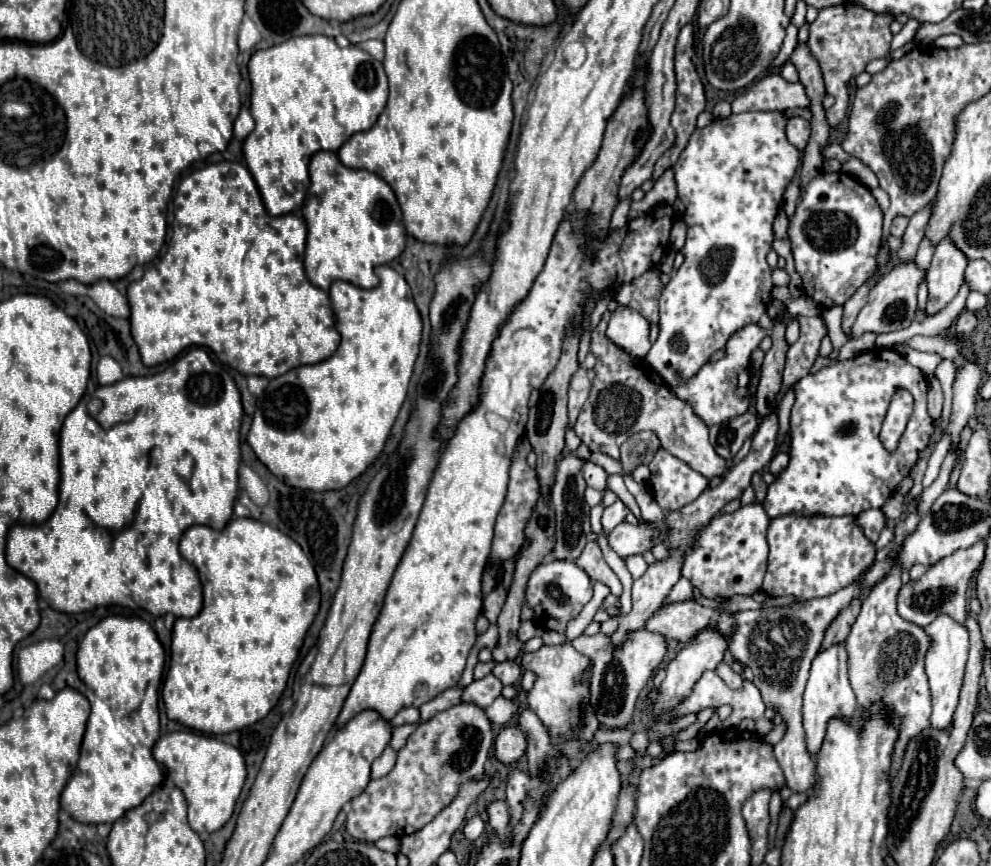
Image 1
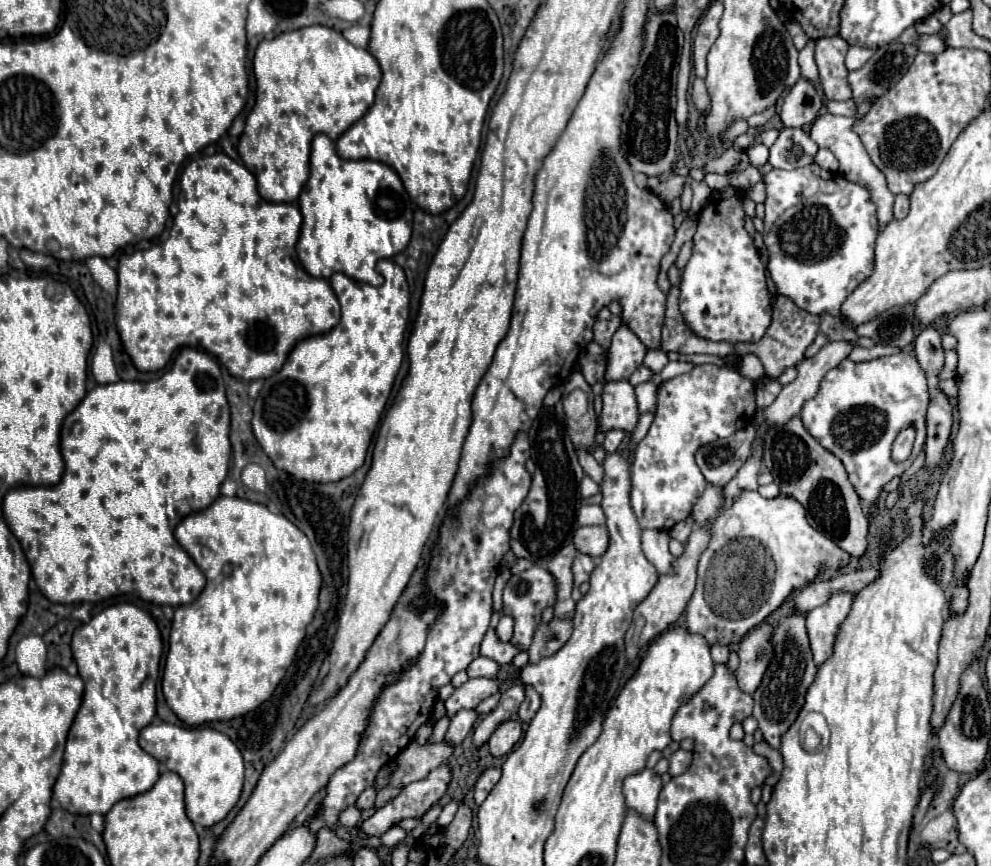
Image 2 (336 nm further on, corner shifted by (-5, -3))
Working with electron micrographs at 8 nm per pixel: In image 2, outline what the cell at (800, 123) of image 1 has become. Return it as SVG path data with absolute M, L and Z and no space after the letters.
M799 78L791 92L785 96L781 106L781 120L787 128L803 128L811 124L821 108L821 96L813 82Z

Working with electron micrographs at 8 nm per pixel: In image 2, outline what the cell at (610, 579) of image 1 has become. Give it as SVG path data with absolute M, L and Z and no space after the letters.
M577 554L571 566L573 572L573 586L579 586L581 582L587 582L591 576L591 570L595 568L595 560L587 554Z

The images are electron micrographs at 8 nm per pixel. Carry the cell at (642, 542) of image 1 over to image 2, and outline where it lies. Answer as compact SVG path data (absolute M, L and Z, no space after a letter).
M603 526L577 528L573 534L573 544L577 552L599 558L603 556L603 550L607 550L607 530L603 530Z

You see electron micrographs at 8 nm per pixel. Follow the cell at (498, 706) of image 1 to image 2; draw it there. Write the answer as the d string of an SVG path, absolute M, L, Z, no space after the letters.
M411 742L399 756L399 770L391 776L391 780L377 792L377 800L375 800L375 808L385 806L389 800L393 800L395 796L399 796L399 792L415 782L415 780L423 780L427 778L427 774L435 768L439 768L443 762L447 762L447 756L453 754L453 746L441 742L441 744L417 744Z

